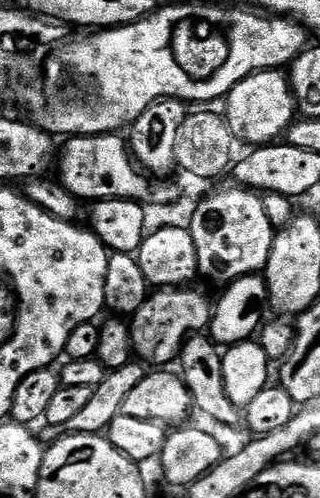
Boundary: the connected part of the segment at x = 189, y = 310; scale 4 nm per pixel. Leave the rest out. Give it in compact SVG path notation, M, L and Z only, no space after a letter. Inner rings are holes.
M195 285L156 290L147 298L145 305L141 305L141 309L137 309L137 313L130 316L129 338L132 352L149 365L174 364L188 338L210 328L212 310L212 296L198 291Z

